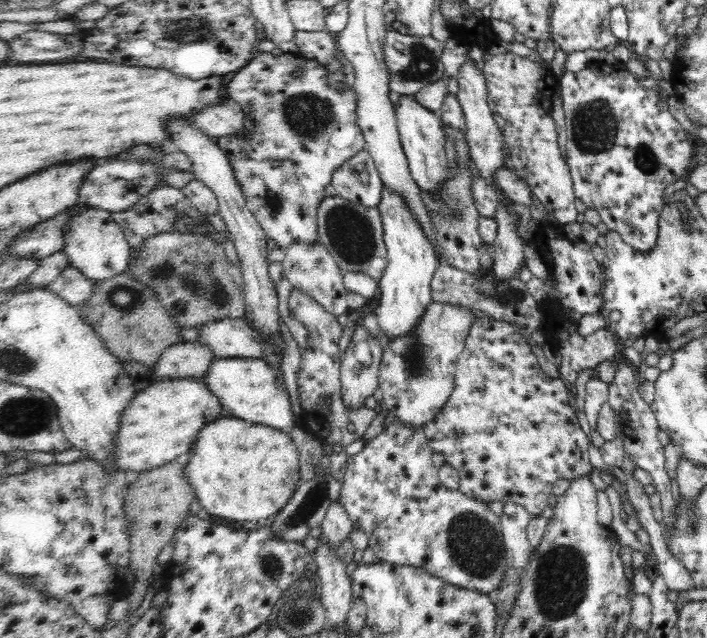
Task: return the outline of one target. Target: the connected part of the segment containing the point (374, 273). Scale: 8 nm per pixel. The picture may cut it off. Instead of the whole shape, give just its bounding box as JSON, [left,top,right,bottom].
[315,194,388,282]

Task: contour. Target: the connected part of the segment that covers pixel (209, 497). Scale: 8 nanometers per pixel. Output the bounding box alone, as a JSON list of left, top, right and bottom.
[183,414,298,522]

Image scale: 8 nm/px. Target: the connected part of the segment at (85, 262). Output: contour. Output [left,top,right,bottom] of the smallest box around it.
[63,204,131,282]

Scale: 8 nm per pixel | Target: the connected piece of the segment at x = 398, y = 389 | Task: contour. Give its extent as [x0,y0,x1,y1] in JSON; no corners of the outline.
[379,301,476,428]

